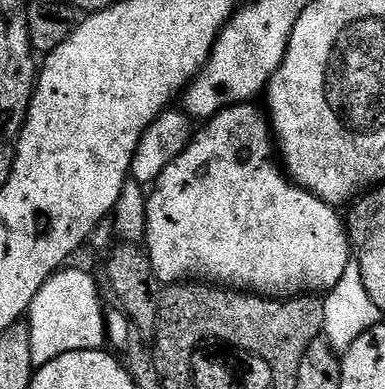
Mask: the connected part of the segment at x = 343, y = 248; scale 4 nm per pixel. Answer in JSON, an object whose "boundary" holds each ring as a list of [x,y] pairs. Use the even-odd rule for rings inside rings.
{"boundary":[[[256,103],[232,104],[219,114],[204,121],[196,129],[189,145],[163,170],[155,187],[148,193],[146,206],[146,228],[143,239],[144,247],[149,253],[149,261],[162,285],[172,286],[178,282],[208,282],[239,292],[253,293],[270,298],[292,298],[302,294],[325,294],[343,277],[343,272],[351,259],[351,245],[346,225],[337,217],[338,209],[325,204],[317,196],[312,196],[306,188],[298,188],[283,171],[282,165],[275,159],[275,144],[271,139],[271,124],[266,113],[257,109]]]}

